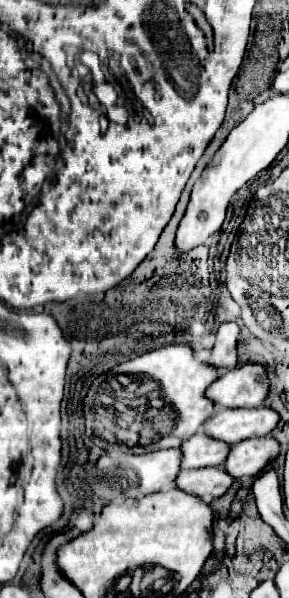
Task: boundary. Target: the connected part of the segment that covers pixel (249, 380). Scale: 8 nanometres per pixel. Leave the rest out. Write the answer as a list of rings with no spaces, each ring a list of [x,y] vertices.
[[[246,363],[236,371],[226,371],[216,379],[206,395],[216,405],[260,407],[268,397],[270,381],[266,369],[258,363]]]

